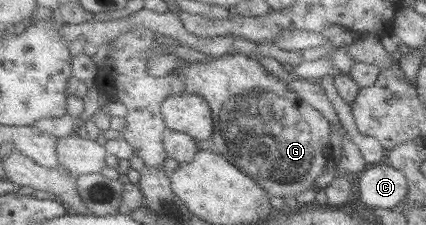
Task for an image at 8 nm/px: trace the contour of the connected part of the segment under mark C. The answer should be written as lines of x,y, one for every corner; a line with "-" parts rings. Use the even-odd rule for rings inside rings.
387,162
369,166
359,177
359,198
363,204
377,208
398,208
409,193
407,174

